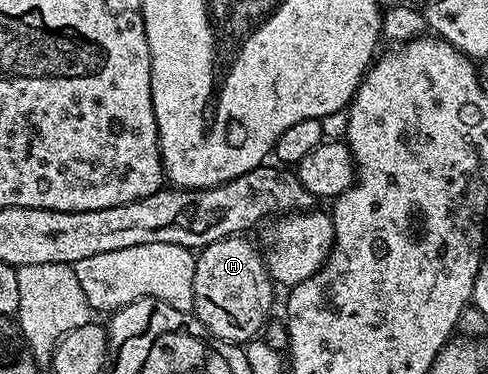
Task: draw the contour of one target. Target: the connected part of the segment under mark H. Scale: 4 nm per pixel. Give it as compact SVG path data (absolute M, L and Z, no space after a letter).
M239 234L237 236L225 236L223 240L217 240L212 242L206 248L201 249L197 253L197 260L195 262L195 286L194 286L194 307L192 309L198 321L205 326L212 334L216 334L216 338L221 340L228 340L231 342L249 342L259 335L265 329L268 321L271 319L272 313L270 311L274 308L274 291L276 291L276 285L273 277L270 276L270 271L266 269L266 262L263 253L260 251L259 245L254 244L245 235Z

